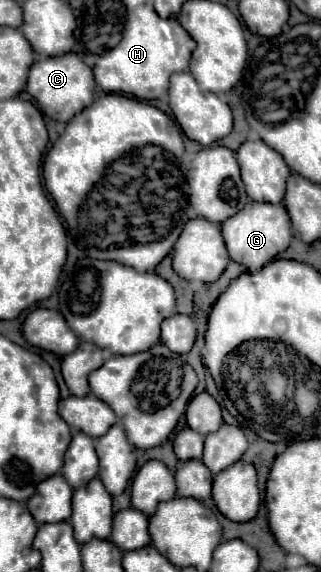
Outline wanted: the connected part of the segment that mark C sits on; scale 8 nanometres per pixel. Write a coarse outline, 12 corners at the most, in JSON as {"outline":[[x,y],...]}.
{"outline":[[73,52],[39,58],[27,92],[69,122],[93,102],[93,70]]}

